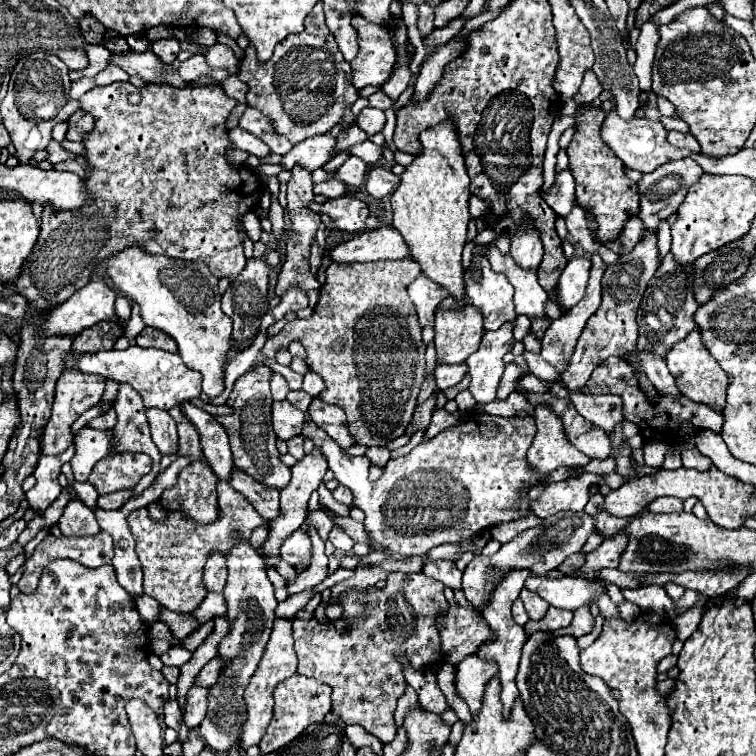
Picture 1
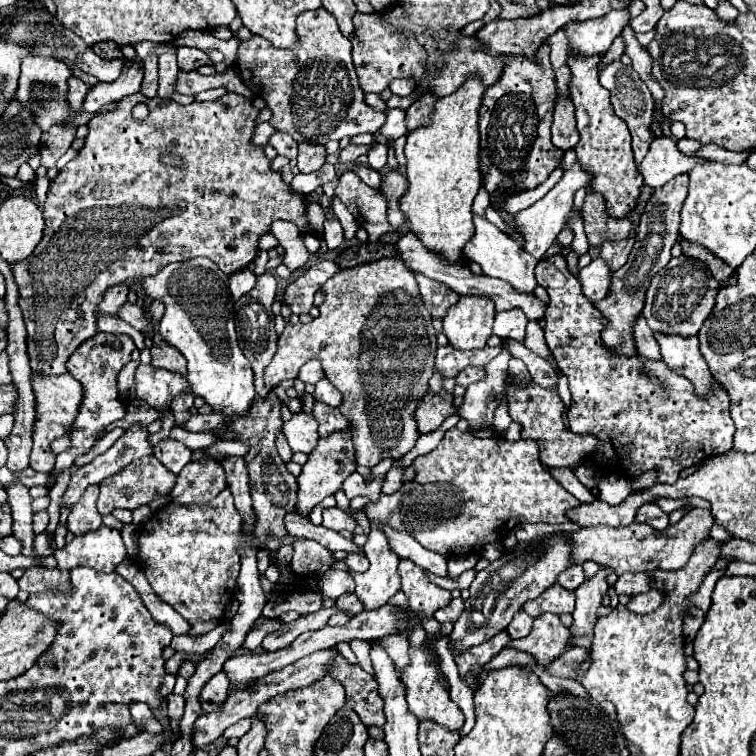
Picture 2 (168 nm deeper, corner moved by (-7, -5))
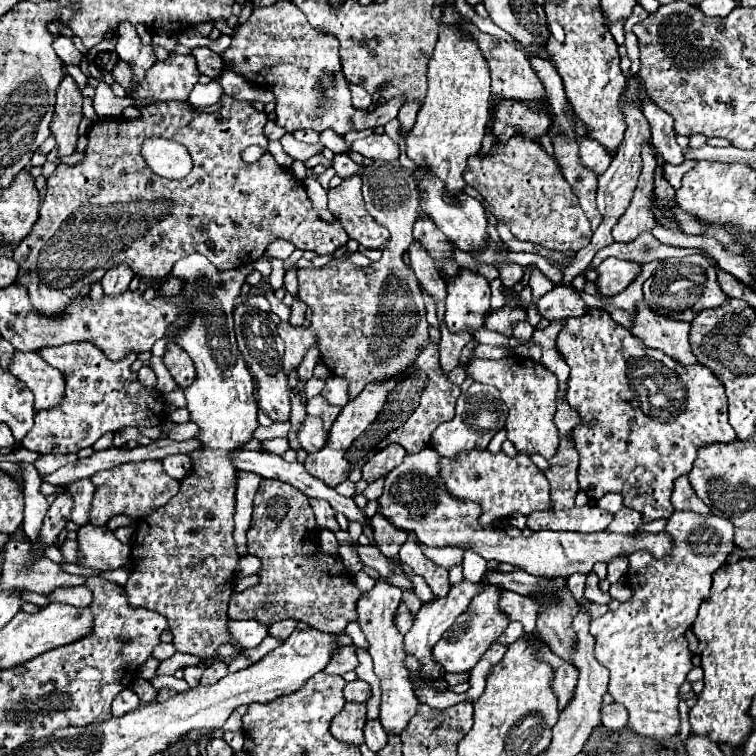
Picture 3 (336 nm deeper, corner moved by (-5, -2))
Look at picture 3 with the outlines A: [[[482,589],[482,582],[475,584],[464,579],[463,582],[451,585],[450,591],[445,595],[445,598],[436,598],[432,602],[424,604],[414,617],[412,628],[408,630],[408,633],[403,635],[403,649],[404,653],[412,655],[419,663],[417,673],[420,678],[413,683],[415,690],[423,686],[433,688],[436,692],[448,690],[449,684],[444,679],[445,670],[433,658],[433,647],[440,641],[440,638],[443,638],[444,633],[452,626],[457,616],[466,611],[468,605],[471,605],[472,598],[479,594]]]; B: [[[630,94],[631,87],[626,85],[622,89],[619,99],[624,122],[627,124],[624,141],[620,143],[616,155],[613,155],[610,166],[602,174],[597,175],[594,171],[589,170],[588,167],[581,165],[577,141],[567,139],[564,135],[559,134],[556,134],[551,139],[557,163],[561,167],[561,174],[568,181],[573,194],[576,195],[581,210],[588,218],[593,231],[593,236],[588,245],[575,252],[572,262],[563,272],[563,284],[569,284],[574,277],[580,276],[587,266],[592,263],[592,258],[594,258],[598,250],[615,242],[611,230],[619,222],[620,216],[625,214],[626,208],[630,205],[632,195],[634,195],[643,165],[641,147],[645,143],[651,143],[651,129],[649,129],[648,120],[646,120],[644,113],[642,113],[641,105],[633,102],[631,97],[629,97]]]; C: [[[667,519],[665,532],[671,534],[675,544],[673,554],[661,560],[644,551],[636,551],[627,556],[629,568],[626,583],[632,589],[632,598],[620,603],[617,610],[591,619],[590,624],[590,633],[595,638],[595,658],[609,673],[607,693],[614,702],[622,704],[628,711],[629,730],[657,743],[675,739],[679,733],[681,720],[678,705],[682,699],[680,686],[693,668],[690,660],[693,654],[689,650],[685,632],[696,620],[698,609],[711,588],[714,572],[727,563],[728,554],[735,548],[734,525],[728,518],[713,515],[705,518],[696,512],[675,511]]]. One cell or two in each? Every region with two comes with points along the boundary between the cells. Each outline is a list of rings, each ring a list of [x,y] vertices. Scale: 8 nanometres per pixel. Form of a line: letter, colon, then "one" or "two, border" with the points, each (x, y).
A: one
B: two, border (598, 175), (595, 199), (601, 219), (594, 231)
C: one

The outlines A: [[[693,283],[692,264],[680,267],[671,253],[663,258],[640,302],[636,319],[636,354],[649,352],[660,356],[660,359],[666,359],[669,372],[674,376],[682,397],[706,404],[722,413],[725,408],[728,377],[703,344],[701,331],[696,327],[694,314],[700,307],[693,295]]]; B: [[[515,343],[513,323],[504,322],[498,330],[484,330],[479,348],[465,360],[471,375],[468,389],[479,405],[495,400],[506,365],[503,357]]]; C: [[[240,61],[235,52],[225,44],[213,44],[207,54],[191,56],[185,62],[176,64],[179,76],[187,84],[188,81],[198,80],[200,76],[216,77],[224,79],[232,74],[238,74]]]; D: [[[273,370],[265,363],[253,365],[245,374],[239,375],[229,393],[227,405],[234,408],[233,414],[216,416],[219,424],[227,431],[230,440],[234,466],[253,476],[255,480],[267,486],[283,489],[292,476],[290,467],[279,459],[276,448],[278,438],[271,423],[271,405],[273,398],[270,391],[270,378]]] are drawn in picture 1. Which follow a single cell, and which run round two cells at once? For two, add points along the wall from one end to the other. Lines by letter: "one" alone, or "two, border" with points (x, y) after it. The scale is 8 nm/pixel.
A: two, border (696, 328), (676, 343), (666, 353), (666, 358)
B: one
C: two, border (204, 54), (205, 61), (210, 67), (225, 69), (229, 73)
D: one

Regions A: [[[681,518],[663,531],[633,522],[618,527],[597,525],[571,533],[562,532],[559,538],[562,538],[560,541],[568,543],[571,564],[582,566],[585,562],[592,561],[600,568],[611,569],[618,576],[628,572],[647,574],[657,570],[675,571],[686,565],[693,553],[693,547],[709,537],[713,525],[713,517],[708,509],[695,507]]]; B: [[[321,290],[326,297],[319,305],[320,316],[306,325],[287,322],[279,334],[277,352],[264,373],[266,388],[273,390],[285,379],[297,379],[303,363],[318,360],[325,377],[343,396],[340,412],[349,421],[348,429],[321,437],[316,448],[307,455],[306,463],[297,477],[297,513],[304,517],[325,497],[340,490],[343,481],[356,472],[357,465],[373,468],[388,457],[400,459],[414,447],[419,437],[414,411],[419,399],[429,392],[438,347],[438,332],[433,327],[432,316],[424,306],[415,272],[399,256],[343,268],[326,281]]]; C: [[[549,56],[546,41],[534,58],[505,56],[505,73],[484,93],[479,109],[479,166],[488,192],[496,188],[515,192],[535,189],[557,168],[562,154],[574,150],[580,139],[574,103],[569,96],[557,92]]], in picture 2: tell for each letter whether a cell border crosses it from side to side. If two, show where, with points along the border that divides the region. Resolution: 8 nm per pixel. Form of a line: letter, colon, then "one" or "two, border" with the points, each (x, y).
A: one
B: two, border (350, 425), (354, 457), (357, 464)
C: two, border (558, 93), (553, 104), (550, 140), (564, 151)

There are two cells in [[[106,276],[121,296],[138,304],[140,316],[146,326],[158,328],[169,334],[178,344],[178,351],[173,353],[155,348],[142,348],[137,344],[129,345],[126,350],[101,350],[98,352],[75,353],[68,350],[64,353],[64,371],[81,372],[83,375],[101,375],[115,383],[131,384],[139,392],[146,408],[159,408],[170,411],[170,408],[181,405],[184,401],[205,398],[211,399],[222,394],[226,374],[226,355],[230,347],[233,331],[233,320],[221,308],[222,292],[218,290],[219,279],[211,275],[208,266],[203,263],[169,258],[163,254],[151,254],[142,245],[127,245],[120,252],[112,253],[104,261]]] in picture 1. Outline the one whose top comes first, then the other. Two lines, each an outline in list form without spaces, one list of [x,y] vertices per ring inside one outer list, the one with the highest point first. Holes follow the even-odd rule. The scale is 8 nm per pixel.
[[[137,243],[127,245],[127,248],[120,249],[120,252],[112,253],[112,256],[104,261],[104,269],[119,295],[139,305],[144,324],[169,334],[178,344],[178,352],[185,364],[201,372],[203,396],[211,399],[222,394],[227,365],[226,355],[230,340],[233,338],[233,320],[221,308],[222,292],[218,290],[219,279],[211,275],[208,266],[203,263],[169,258],[163,254],[151,254]]]
[[[137,344],[129,345],[126,350],[101,350],[98,352],[64,353],[64,371],[81,372],[83,375],[101,375],[115,383],[131,384],[139,392],[146,408],[170,408],[184,401],[203,398],[202,375],[185,364],[179,352],[169,352],[155,348],[142,348]]]

